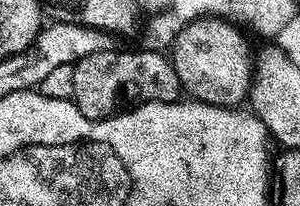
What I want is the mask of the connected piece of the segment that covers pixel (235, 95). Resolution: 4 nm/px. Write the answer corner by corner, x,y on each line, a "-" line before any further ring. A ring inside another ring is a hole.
207,17
193,19
175,37
169,58
179,78
179,86
192,100
214,107
239,107
251,89
253,51
247,48
248,36
234,24
212,21

